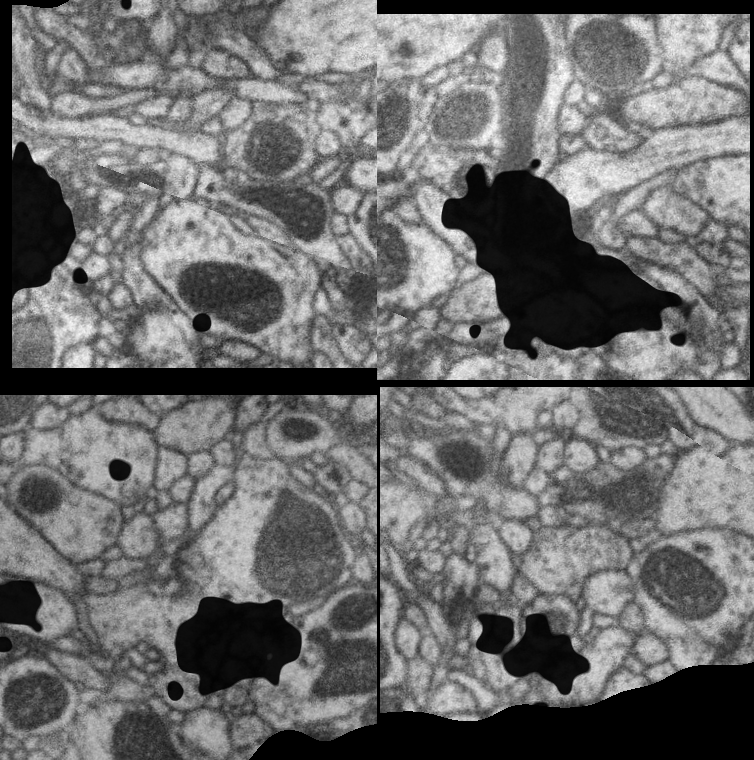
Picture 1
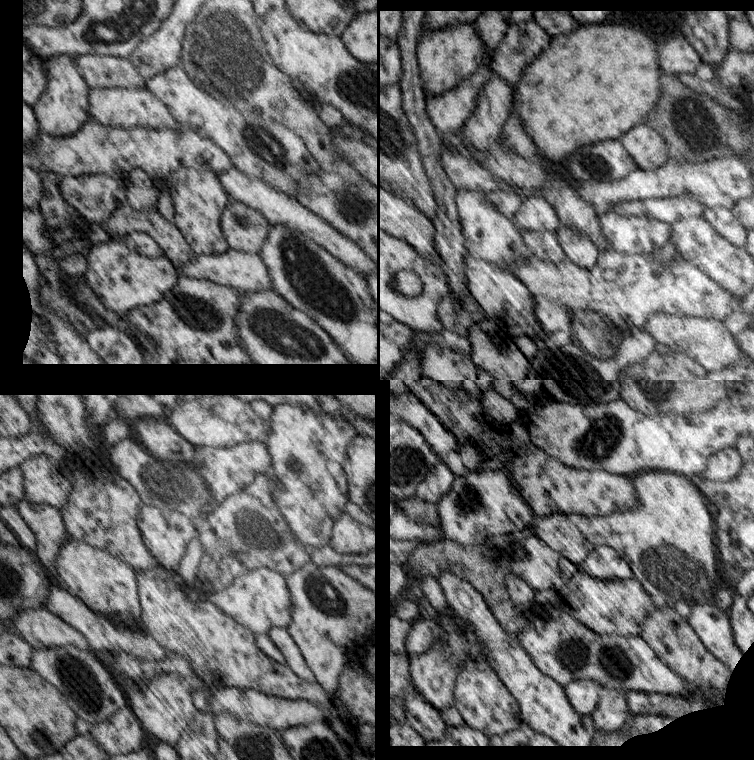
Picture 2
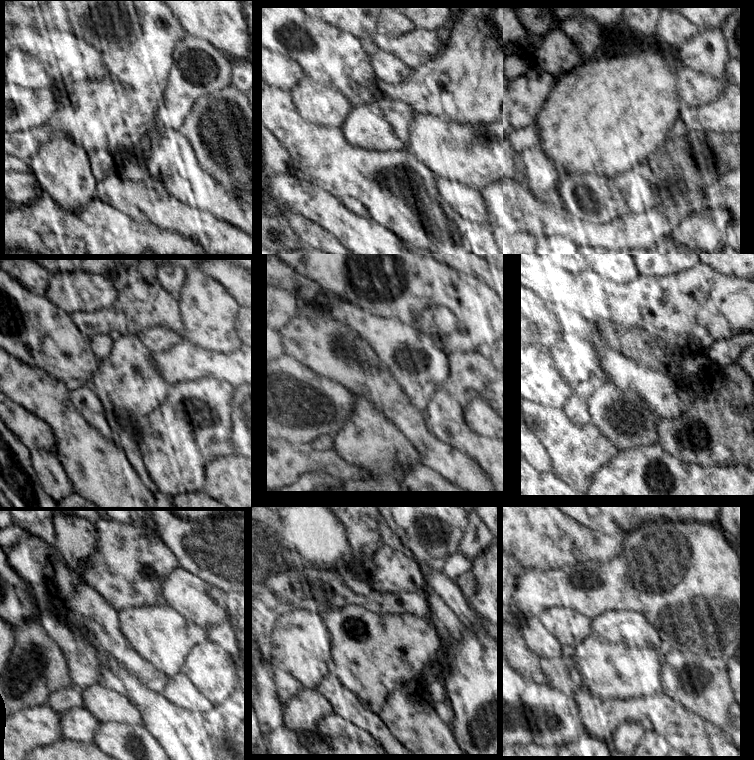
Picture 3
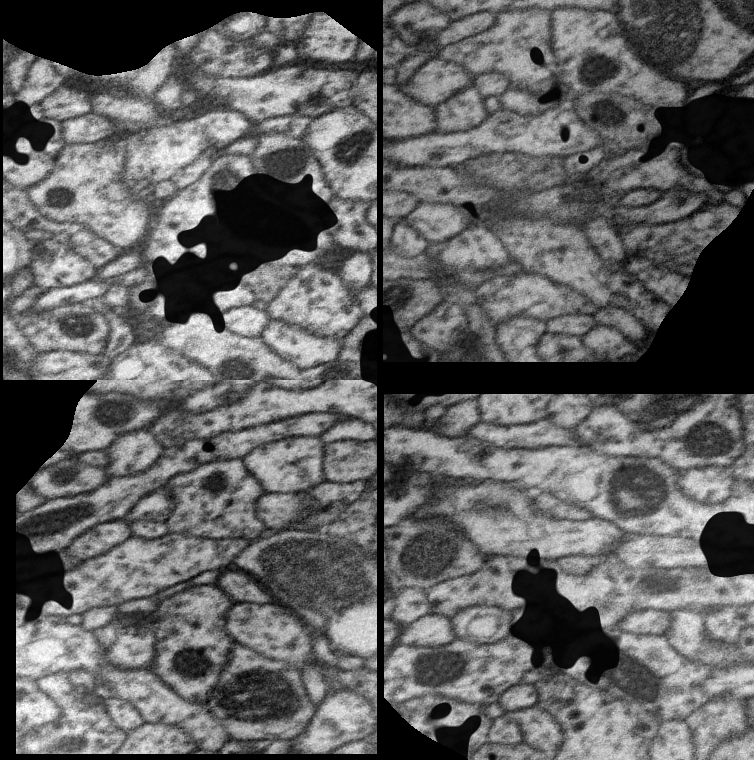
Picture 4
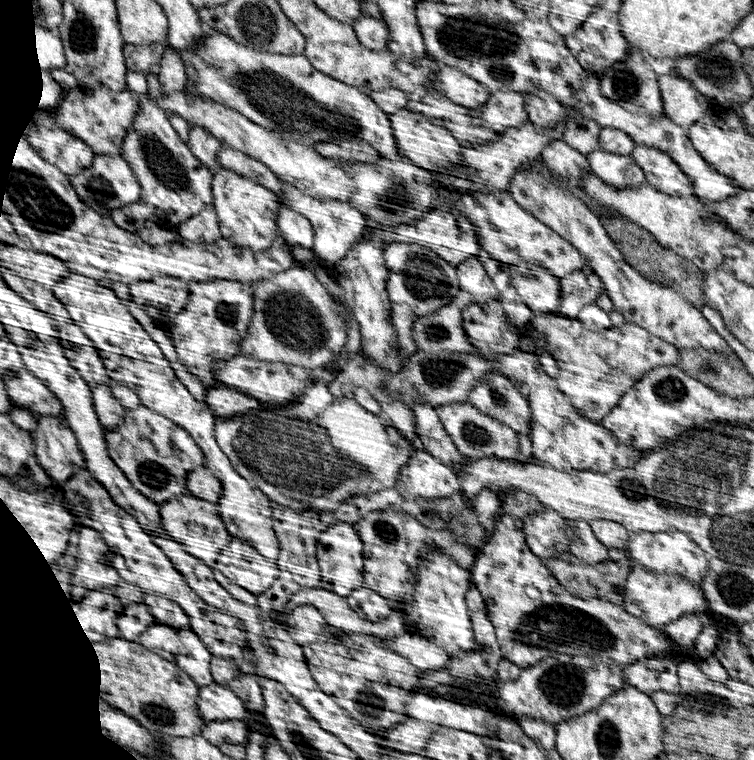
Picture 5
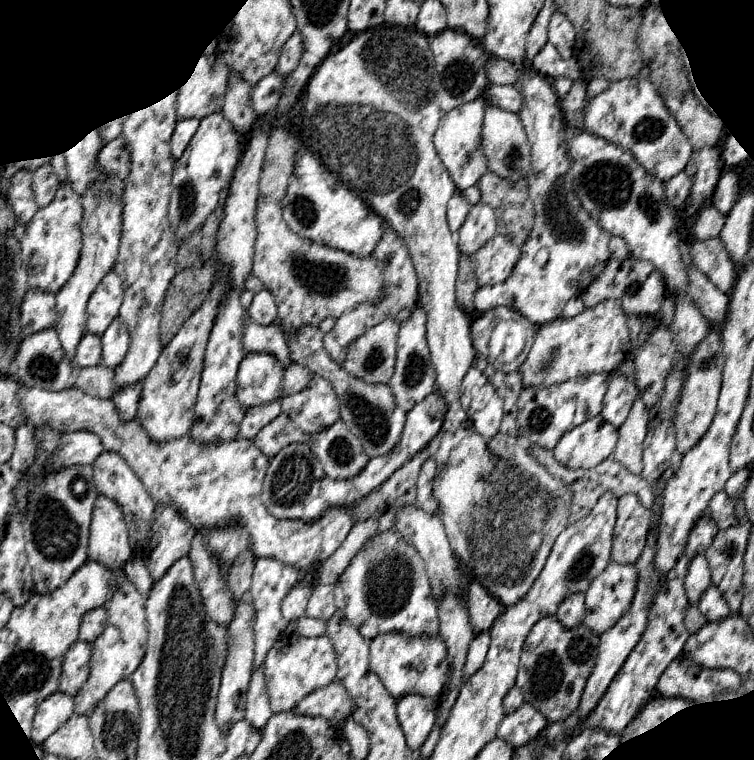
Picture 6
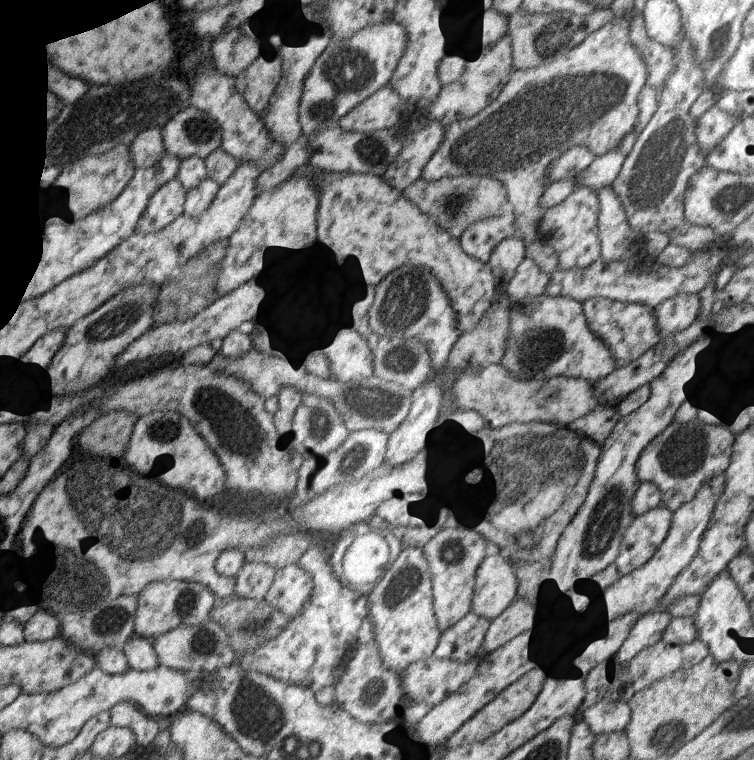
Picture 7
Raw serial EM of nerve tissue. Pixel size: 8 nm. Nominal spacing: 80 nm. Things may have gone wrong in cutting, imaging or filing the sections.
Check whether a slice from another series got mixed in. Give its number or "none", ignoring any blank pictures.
1

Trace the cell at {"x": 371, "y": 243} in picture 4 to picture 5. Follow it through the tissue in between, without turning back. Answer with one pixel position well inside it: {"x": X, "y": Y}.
{"x": 659, "y": 674}

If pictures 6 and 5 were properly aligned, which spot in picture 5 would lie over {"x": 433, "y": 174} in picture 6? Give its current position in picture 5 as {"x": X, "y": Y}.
{"x": 650, "y": 521}

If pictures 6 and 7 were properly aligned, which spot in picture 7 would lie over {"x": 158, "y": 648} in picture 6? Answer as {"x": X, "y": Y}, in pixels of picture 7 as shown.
{"x": 494, "y": 113}

